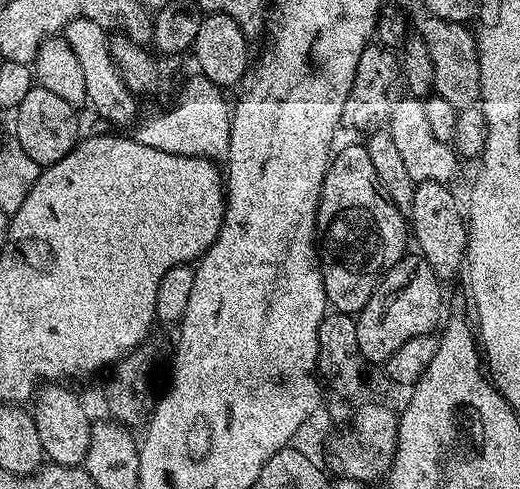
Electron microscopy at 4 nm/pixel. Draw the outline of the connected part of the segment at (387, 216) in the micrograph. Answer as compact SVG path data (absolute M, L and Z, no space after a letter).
M364 145L344 147L333 154L328 172L322 185L320 204L316 214L316 245L320 261L320 272L324 278L324 292L329 304L339 314L355 316L370 301L380 279L400 259L403 259L410 247L410 227L406 219L385 195L378 173L370 161L370 155Z

